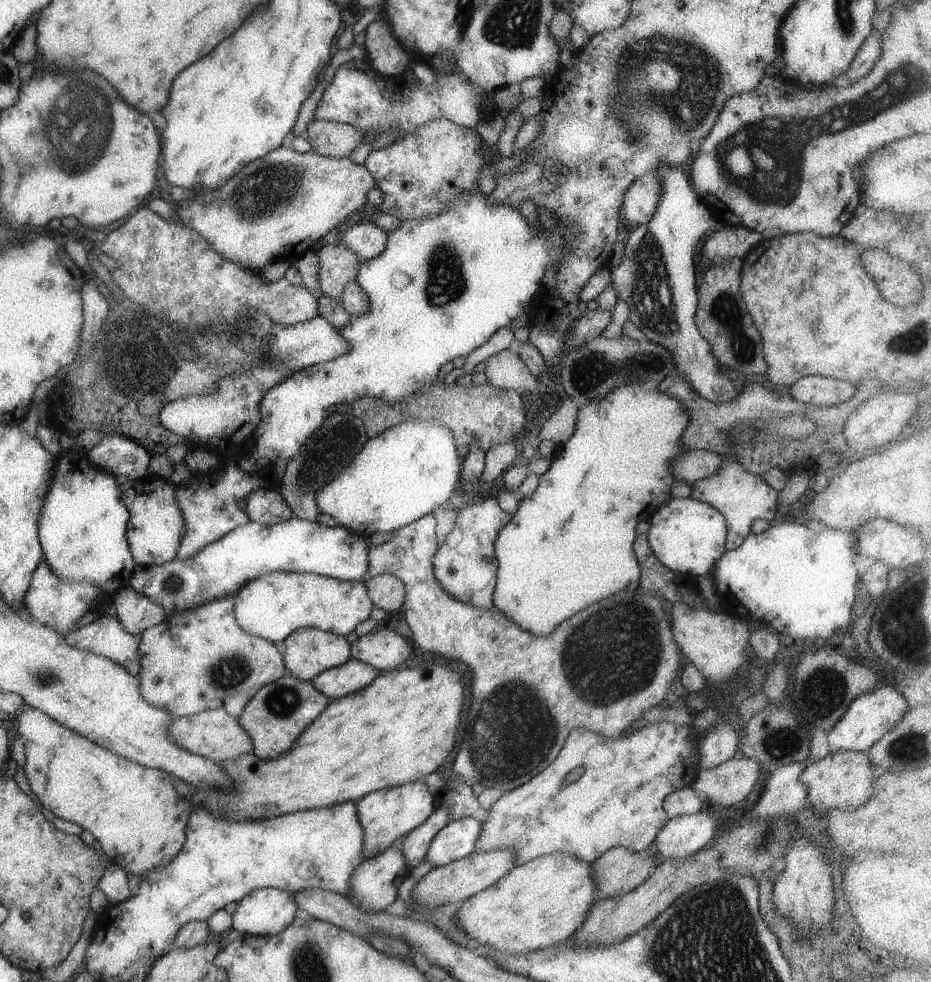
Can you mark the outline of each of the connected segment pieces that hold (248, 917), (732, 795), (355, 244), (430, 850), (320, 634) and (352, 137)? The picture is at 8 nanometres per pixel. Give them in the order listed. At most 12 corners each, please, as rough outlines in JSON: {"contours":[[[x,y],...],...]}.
{"contours":[[[248,892],[231,915],[243,935],[273,936],[295,918],[294,895]],[[731,757],[697,770],[689,786],[705,805],[731,806],[751,792],[760,761]],[[371,222],[338,237],[361,261],[375,258],[386,232]],[[449,821],[428,842],[432,867],[473,852],[481,823]],[[295,629],[279,644],[294,677],[310,681],[350,659],[344,636]],[[312,118],[301,135],[316,155],[340,159],[365,131]]]}

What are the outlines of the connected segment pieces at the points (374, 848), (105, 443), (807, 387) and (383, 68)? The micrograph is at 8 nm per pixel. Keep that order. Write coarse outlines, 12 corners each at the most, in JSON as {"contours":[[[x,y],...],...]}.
{"contours":[[[423,780],[356,801],[362,858],[419,826],[436,799]],[[117,433],[85,453],[117,480],[149,477],[150,454]],[[803,376],[788,386],[795,400],[820,407],[849,399],[854,384]],[[384,15],[367,24],[370,66],[390,77],[409,67]]]}

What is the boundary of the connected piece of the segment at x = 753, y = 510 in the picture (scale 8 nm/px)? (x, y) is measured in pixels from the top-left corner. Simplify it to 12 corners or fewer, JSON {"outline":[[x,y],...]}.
{"outline":[[725,455],[716,473],[689,486],[739,546],[753,519],[777,521],[778,492]]}

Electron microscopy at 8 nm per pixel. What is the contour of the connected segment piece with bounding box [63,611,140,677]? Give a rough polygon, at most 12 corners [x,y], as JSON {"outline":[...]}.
{"outline":[[111,611],[63,638],[138,676],[140,636]]}

